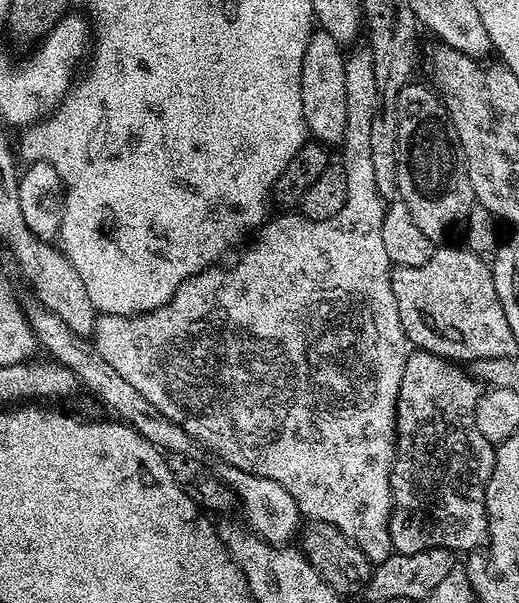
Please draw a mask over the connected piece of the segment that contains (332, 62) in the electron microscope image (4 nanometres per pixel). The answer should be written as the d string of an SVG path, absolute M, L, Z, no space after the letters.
M313 31L302 58L302 114L309 137L325 146L343 145L344 136L350 131L350 121L346 118L345 59L345 49L330 34Z

